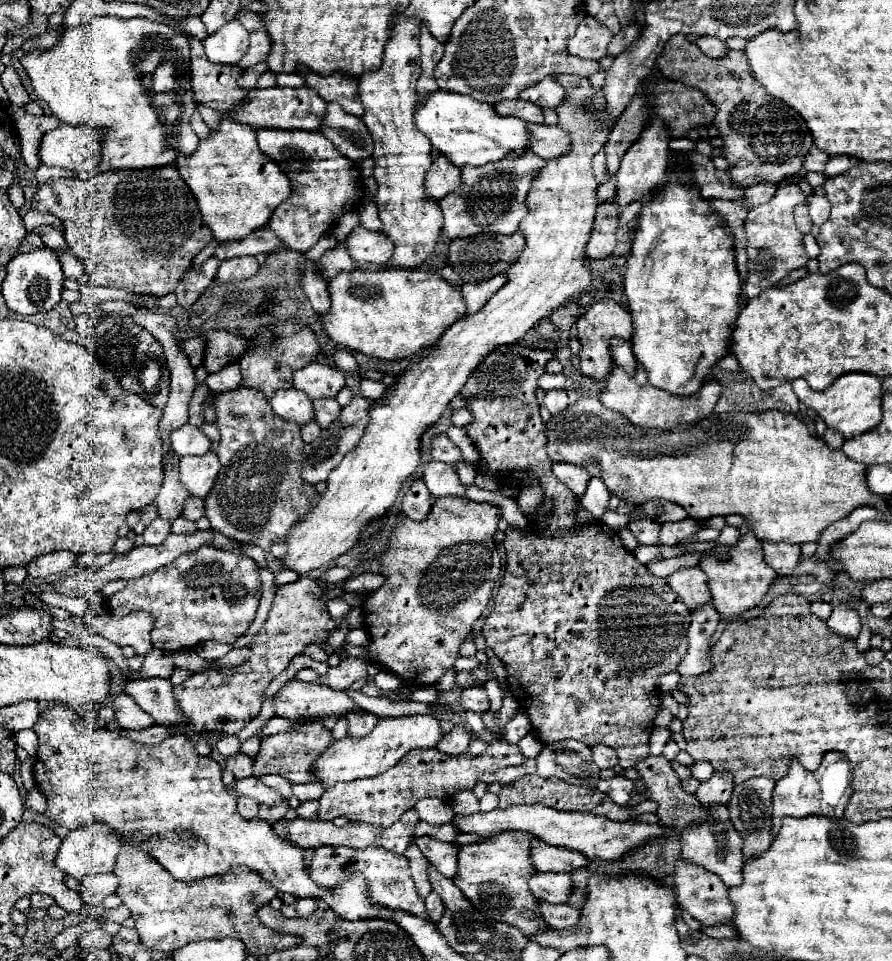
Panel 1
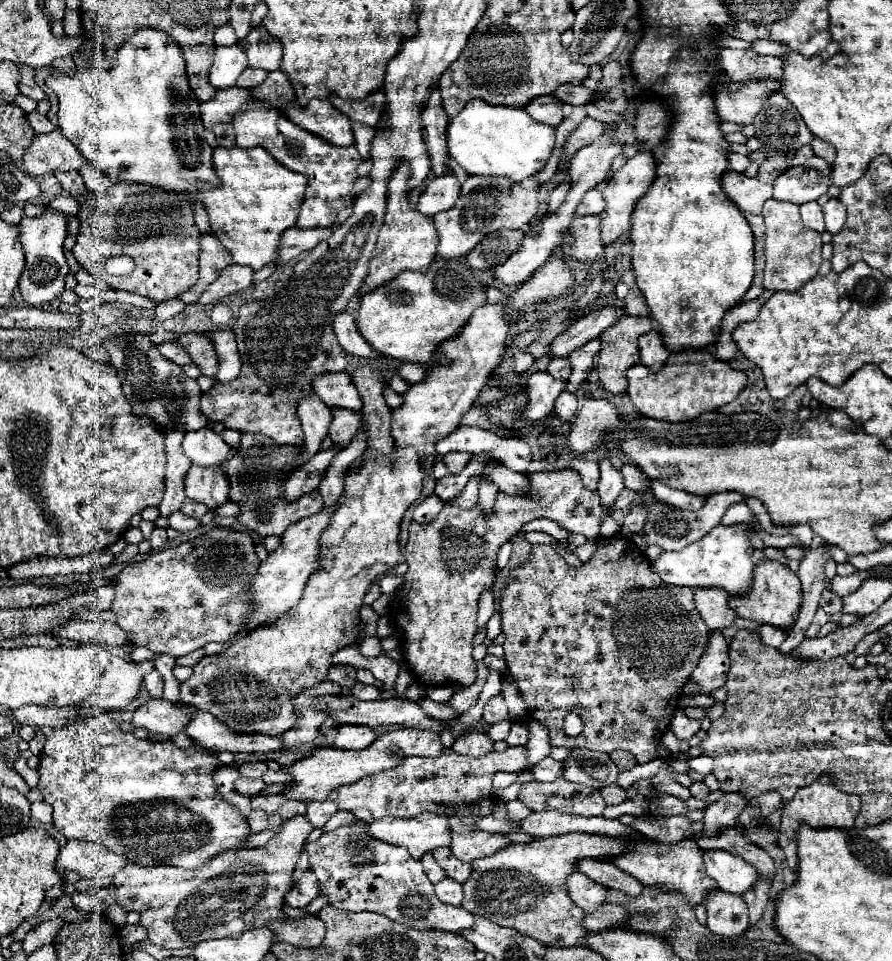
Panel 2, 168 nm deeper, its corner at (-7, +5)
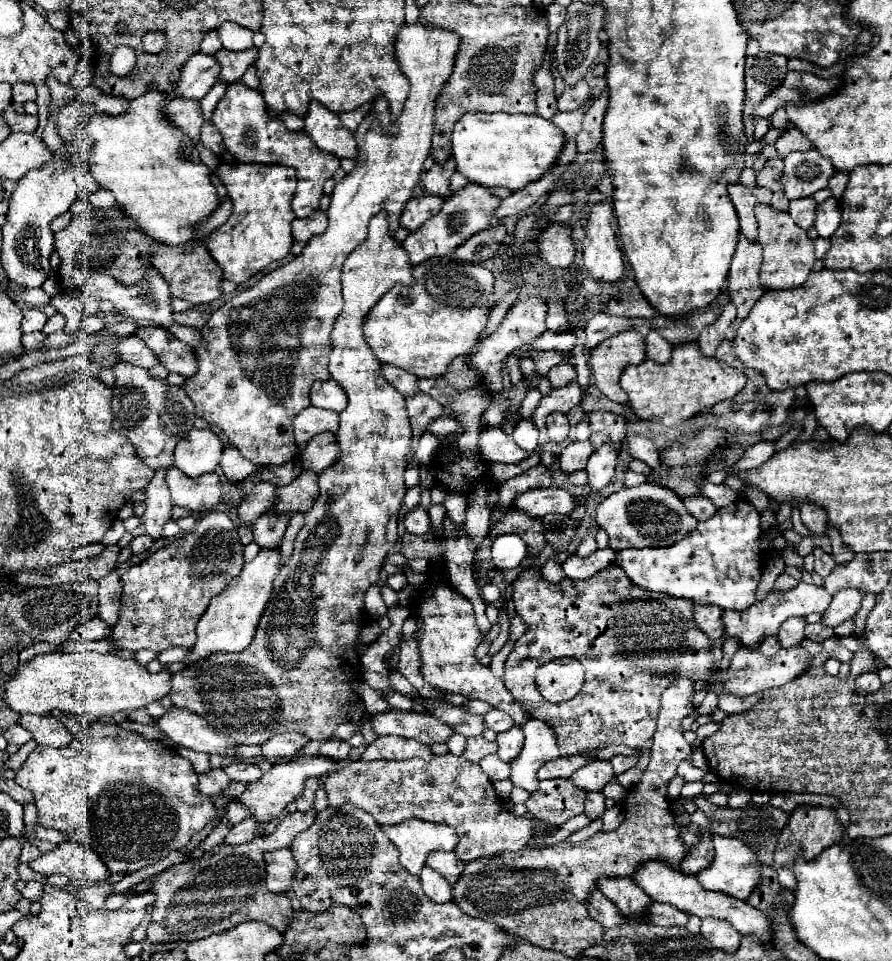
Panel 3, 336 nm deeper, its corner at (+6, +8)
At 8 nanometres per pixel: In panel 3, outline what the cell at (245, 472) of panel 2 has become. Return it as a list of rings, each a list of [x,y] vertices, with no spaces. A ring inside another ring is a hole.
[[[257,522],[253,526],[253,536],[255,536],[255,542],[261,546],[261,548],[277,548],[281,544],[281,538],[285,534],[285,528],[269,528],[265,526],[265,522]]]

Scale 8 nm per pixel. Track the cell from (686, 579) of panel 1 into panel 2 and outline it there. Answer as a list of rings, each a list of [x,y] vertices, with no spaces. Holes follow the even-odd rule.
[[[694,587],[696,609],[710,631],[724,629],[736,619],[734,611],[728,607],[726,597],[726,591],[720,587]]]

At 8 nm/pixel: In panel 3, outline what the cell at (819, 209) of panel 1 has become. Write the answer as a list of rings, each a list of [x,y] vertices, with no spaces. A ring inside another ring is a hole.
[[[829,198],[817,206],[815,228],[821,238],[831,238],[841,224],[841,202],[837,198]]]

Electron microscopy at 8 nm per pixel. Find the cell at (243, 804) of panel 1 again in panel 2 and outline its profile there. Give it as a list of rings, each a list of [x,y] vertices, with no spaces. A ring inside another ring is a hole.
[[[252,809],[250,817],[248,817],[248,825],[252,829],[252,833],[260,833],[264,829],[268,829],[268,821],[266,821],[266,813],[262,809]]]

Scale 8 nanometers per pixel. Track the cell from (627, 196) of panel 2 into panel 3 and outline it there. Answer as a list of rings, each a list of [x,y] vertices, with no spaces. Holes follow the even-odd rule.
[[[607,200],[591,204],[587,236],[583,240],[583,262],[597,282],[617,284],[623,280],[625,264],[613,230],[613,204]]]

